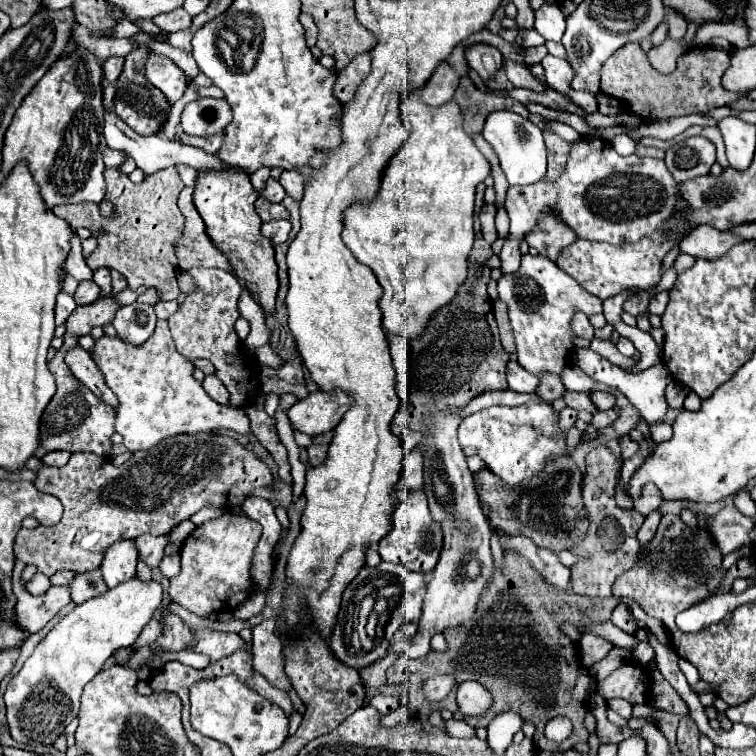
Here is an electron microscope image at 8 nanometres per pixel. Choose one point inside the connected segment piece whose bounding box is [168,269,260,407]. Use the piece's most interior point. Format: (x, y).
(204, 326)

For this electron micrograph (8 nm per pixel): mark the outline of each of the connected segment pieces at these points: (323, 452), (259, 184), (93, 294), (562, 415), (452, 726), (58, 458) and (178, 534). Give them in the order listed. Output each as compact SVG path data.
M310 445L308 449L308 461L310 461L310 465L320 465L320 463L324 463L326 461L326 457L328 457L328 447L326 445Z
M262 167L260 171L254 171L252 175L250 175L250 181L252 181L252 185L256 187L256 191L260 193L262 191L262 187L264 187L264 183L270 179L270 167Z
M92 279L78 283L78 289L74 293L74 299L78 305L90 305L98 301L98 297L100 297L100 287Z
M563 409L559 413L558 424L559 427L564 431L567 432L572 426L574 426L577 420L578 412L574 409Z
M448 719L448 721L444 721L444 731L450 737L474 737L476 735L474 727L470 727L468 723L464 723L460 719Z
M50 451L50 453L46 453L46 455L42 457L42 461L44 461L46 465L54 465L54 467L66 465L68 459L70 459L70 453L66 453L66 451Z
M188 519L188 521L182 521L176 529L172 529L170 531L170 535L172 535L172 543L176 543L176 541L184 541L188 535L190 535L190 531L194 529L196 525Z

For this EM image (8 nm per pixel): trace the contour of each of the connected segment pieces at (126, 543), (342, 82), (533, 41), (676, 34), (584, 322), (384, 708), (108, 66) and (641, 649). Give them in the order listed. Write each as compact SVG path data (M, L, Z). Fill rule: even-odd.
M122 539L118 543L112 543L108 551L104 553L104 561L100 565L100 571L104 575L104 581L108 587L116 587L124 579L132 579L136 573L136 541L134 539Z
M370 53L356 55L356 59L352 59L350 65L346 65L342 71L338 71L338 79L336 79L336 85L334 85L334 95L342 103L350 103L356 89L362 85L364 77L370 75L370 69L372 69Z
M520 29L518 31L518 37L516 37L516 43L520 47L526 47L528 49L528 47L534 47L534 45L544 45L544 39L534 29Z
M666 7L666 23L668 23L668 29L670 29L668 37L682 39L686 35L686 21L684 21L684 17L678 11L670 9L670 7Z
M576 315L576 319L572 321L572 327L574 327L578 337L584 337L584 339L592 339L594 337L594 329L592 329L590 321L586 319L586 315Z
M376 695L370 701L370 705L375 707L382 715L389 714L400 706L399 700L394 695Z
M108 57L108 61L104 63L104 77L108 81L116 81L118 75L122 73L122 65L124 65L124 57Z
M640 642L640 645L636 647L634 651L633 661L634 663L640 663L640 667L645 667L655 656L653 648L647 642Z

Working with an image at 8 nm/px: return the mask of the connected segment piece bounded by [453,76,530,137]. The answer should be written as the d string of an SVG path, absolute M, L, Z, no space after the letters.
M468 77L460 79L460 87L456 89L454 99L460 103L464 110L464 129L473 137L483 130L487 116L497 110L509 110L528 118L530 113L522 103L513 98L500 98L492 94L484 94Z

